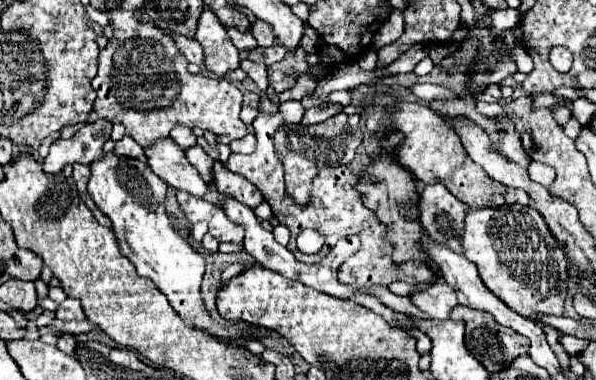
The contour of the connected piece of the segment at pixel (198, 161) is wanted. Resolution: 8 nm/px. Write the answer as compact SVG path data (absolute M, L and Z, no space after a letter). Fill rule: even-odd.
M194 146L192 150L188 148L186 150L186 158L190 160L190 164L196 166L196 170L202 174L204 180L210 180L210 172L212 172L212 158L200 148L200 146Z

